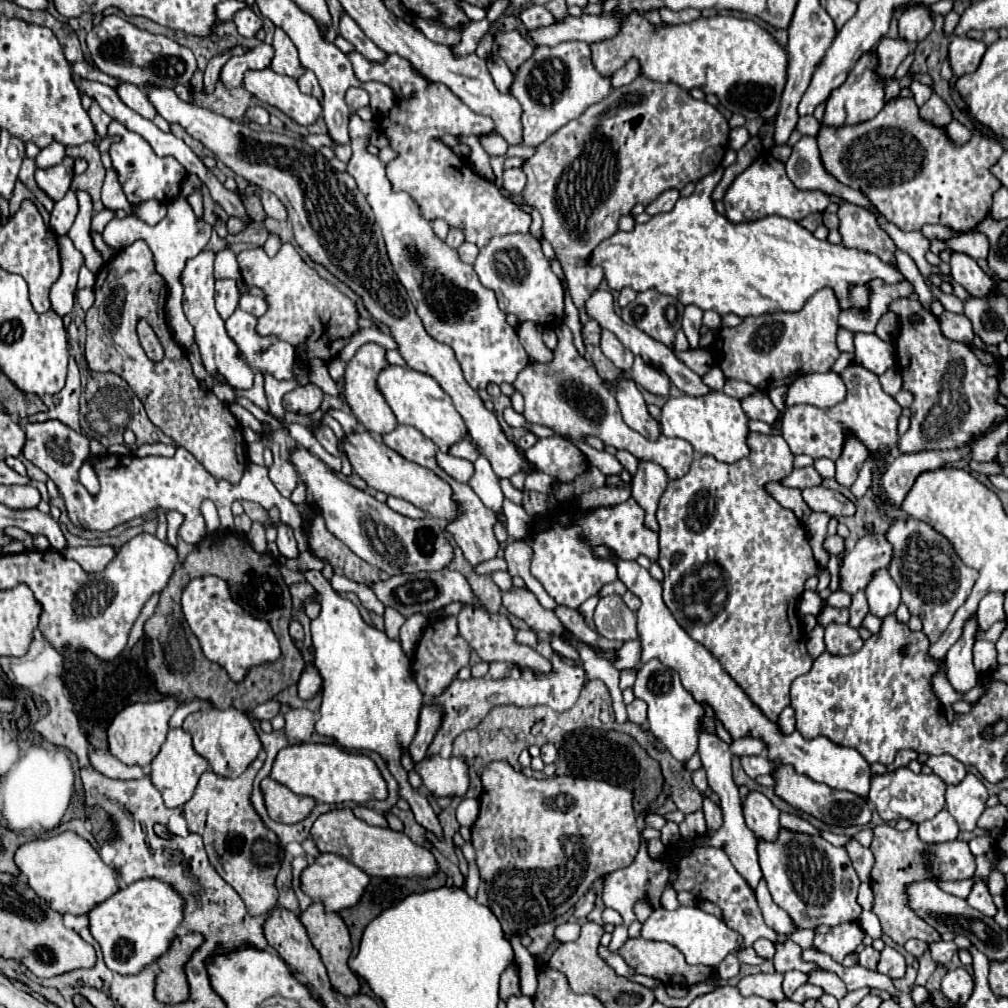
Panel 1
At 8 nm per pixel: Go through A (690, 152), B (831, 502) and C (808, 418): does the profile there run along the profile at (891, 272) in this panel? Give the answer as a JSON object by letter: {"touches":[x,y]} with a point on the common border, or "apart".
{"A":{"touches":[595,248]},"B":"apart","C":"apart"}

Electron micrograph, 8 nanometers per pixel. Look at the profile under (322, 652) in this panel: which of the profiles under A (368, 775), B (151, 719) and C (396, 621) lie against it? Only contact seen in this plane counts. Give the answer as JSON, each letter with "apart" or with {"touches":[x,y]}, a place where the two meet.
{"A":{"touches":[343,747]},"B":"apart","C":{"touches":[388,636]}}

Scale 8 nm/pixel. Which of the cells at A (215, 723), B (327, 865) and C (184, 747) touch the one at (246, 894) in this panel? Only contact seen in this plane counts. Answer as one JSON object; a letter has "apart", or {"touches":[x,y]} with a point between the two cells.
{"A":{"touches":[241,772]},"B":"apart","C":{"touches":[196,787]}}

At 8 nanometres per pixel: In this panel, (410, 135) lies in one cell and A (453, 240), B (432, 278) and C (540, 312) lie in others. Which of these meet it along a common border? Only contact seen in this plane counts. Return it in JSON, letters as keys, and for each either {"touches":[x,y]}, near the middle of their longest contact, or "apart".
{"A":{"touches":[462,230]},"B":{"touches":[407,193]},"C":{"touches":[502,235]}}

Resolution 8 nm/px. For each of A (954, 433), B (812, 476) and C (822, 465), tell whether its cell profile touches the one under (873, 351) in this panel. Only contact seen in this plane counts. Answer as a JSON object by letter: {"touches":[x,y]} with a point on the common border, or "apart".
{"A":{"touches":[895,354]},"B":"apart","C":"apart"}

